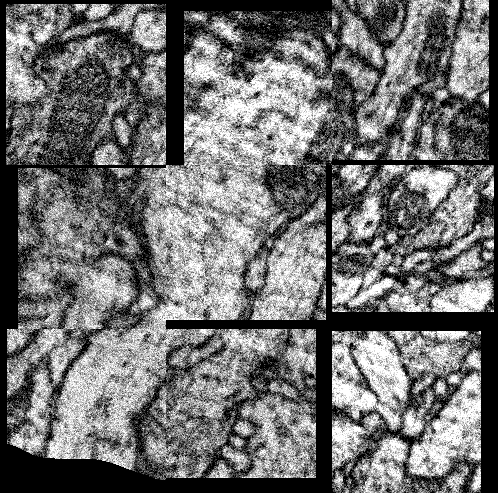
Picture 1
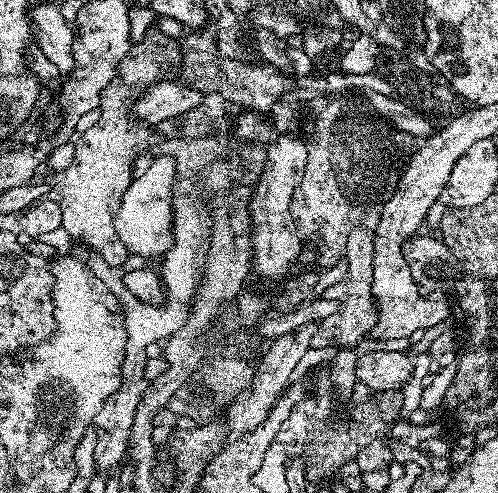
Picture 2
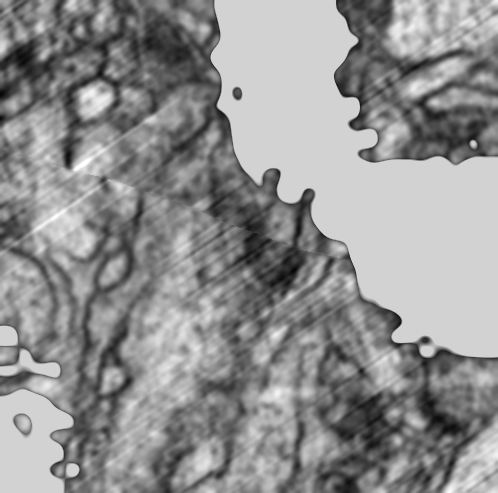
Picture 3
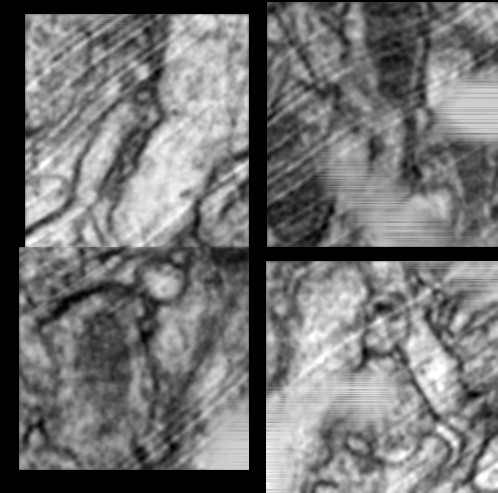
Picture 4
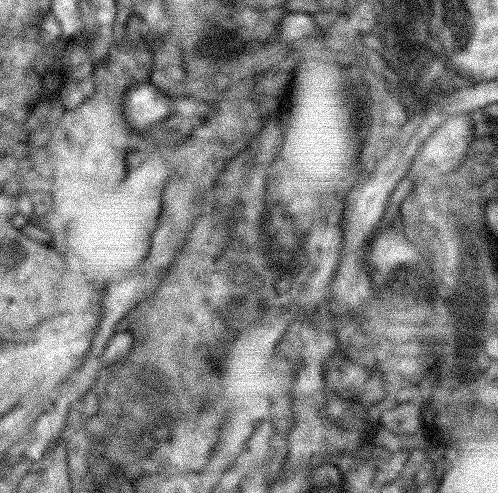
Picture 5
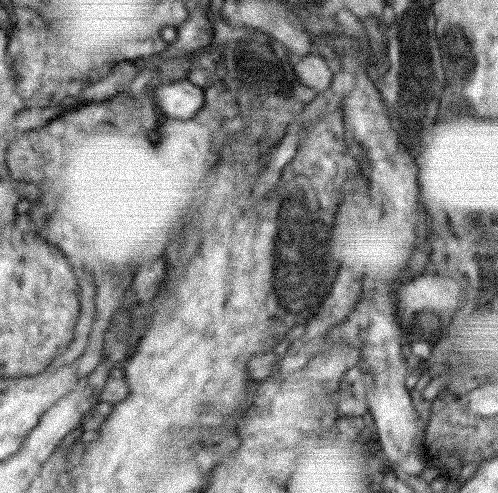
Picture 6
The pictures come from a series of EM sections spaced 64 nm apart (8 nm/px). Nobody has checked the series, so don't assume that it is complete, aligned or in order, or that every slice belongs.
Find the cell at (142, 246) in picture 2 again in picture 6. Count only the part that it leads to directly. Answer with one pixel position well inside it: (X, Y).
(190, 150)

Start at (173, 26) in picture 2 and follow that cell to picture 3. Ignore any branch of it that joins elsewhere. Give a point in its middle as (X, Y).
(81, 31)

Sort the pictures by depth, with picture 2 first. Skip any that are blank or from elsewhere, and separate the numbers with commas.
2, 5, 3, 6, 4, 1

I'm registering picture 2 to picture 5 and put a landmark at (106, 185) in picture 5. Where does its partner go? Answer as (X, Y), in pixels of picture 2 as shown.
(114, 195)

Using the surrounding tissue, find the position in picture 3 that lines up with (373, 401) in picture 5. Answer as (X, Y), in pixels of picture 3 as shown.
(370, 399)

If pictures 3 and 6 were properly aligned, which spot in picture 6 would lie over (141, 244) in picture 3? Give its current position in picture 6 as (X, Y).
(179, 256)

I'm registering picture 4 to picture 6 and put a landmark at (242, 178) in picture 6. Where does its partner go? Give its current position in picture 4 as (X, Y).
(238, 360)

